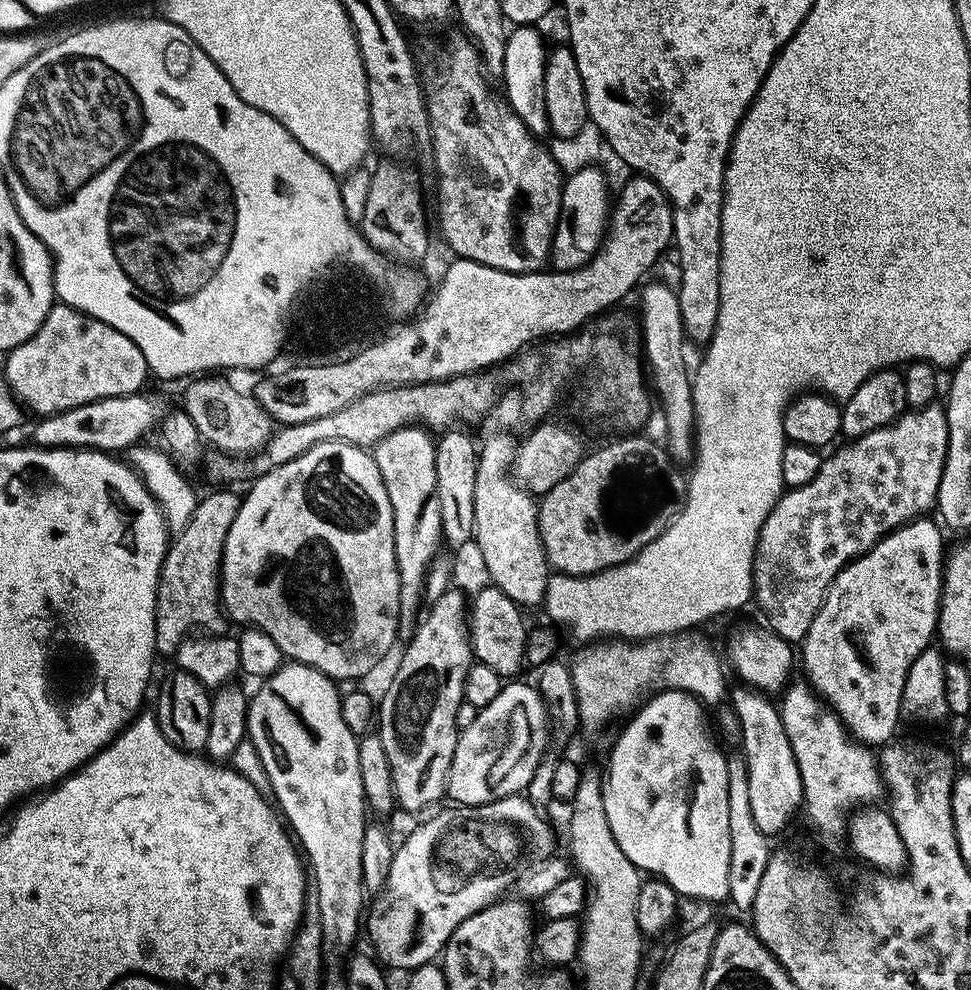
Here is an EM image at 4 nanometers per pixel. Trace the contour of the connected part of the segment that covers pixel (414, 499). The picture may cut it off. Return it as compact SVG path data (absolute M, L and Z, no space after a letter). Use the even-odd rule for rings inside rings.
M420 426L399 428L374 445L378 474L386 482L386 495L390 497L390 510L394 510L394 554L398 562L398 606L400 607L401 641L411 640L412 633L422 616L420 603L425 603L424 583L428 567L436 561L442 548L442 514L438 506L434 454L436 440L431 431Z

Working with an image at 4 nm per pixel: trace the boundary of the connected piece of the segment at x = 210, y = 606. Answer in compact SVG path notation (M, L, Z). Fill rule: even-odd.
M228 490L212 491L216 492L199 497L193 516L182 531L175 533L160 567L154 630L156 651L161 657L171 657L193 630L204 634L220 634L225 631L226 617L220 602L220 563L226 534L230 534L230 525L234 523L234 514L238 514L240 509L241 497L232 492L224 492Z

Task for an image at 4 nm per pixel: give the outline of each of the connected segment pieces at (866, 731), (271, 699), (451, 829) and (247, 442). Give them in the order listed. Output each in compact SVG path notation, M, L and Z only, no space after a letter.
M912 520L883 536L866 554L850 561L828 587L822 606L802 641L807 683L840 716L845 728L861 744L883 746L897 735L896 723L902 720L900 703L906 674L910 666L914 666L914 658L930 647L938 632L946 544L944 548L945 533L941 525L933 520Z
M285 662L281 664L280 669L273 676L267 677L261 684L264 685L256 693L253 691L248 701L247 739L252 740L254 749L257 750L258 757L261 758L262 766L265 767L266 777L269 779L270 792L274 797L274 804L278 809L279 815L286 821L291 835L295 837L299 847L306 855L306 862L310 867L310 878L314 883L319 897L322 938L324 939L323 962L328 966L336 963L339 965L349 955L350 949L348 947L355 942L356 927L359 924L361 927L362 917L366 912L366 900L364 904L366 889L364 887L364 879L362 878L362 838L364 837L364 829L367 827L368 820L364 818L366 801L364 799L364 787L362 786L362 770L358 770L358 746L360 742L357 733L352 732L350 726L346 726L346 722L342 718L342 706L340 705L342 692L341 689L336 689L339 688L337 681L333 680L331 676L322 674L305 664Z
M527 795L507 796L473 808L447 807L441 812L433 811L429 820L422 821L401 844L399 841L395 845L390 874L377 895L380 897L373 904L371 901L367 909L366 928L368 924L371 951L375 959L389 969L411 970L439 961L450 934L454 934L462 921L486 905L495 904L533 864L539 864L555 853L552 851L556 848L556 836L540 817L543 816L541 809L535 808Z
M192 378L185 383L188 385L184 388L182 411L188 415L190 422L194 422L201 441L229 454L252 454L263 448L274 431L274 421L270 414L262 410L255 395L248 393L247 396L228 380L212 379L216 378Z

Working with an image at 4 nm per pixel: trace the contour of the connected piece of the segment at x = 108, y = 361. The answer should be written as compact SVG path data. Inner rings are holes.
M59 302L52 305L50 314L46 314L46 322L38 326L32 337L22 342L22 346L13 348L3 360L2 375L6 378L8 389L36 418L54 416L62 410L86 406L102 398L129 396L141 391L145 387L143 384L150 380L148 363L146 358L142 358L142 350L138 350L138 346L134 346L126 334L114 330L114 326L106 326L106 322L98 322L98 318L74 310L69 304Z

